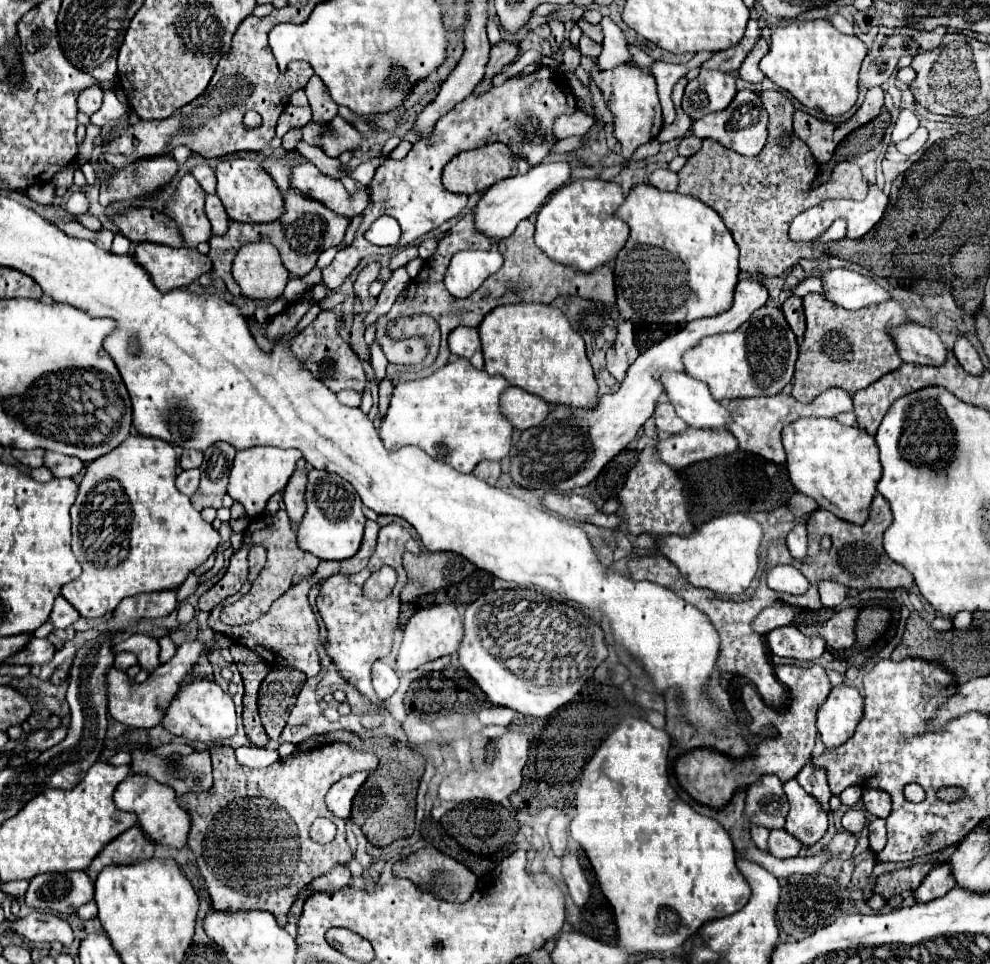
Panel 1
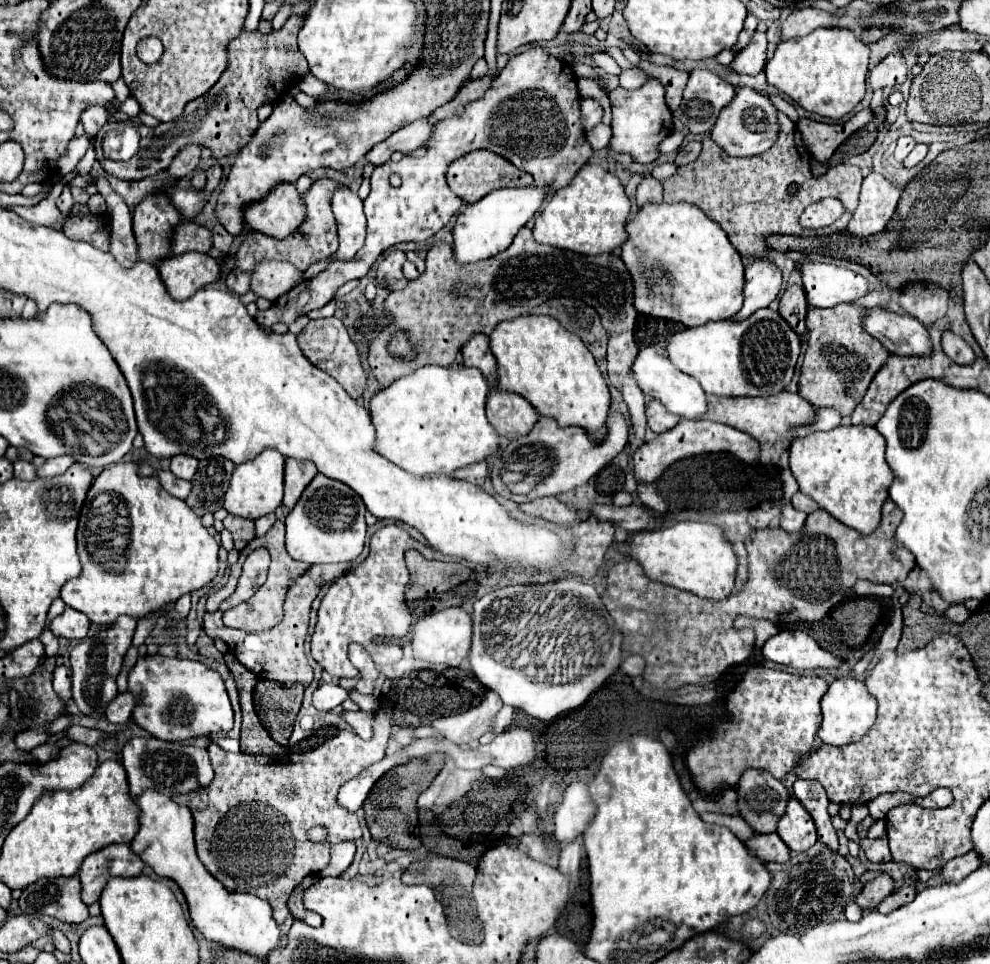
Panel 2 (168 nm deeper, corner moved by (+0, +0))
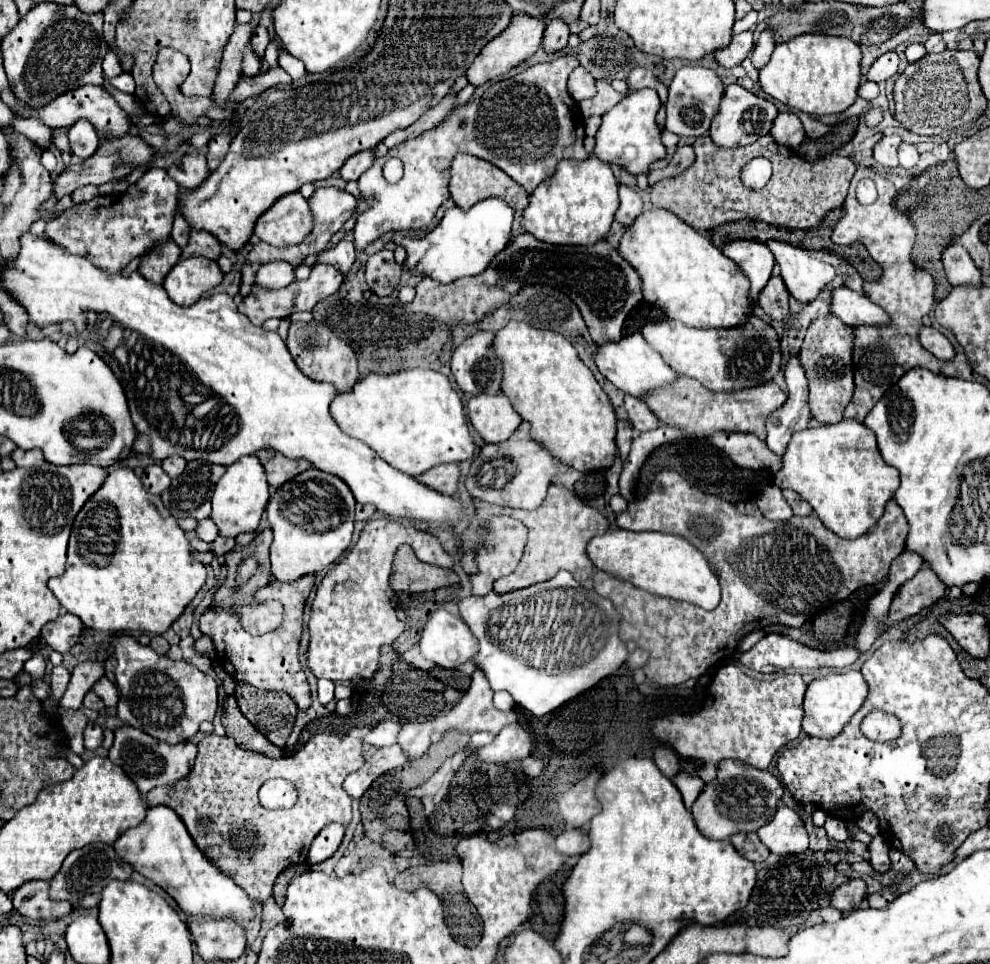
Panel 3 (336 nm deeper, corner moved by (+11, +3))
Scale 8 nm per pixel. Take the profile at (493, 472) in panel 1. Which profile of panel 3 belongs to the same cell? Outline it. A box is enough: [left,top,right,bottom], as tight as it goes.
[417,464,459,494]

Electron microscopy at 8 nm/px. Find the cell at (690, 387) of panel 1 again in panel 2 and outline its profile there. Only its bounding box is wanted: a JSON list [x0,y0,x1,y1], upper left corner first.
[632,347,708,421]

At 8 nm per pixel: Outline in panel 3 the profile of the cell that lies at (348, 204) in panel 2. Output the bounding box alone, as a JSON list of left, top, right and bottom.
[317,232,355,278]

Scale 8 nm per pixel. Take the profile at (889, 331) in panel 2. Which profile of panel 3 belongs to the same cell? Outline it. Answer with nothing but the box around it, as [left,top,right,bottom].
[829,286,887,326]

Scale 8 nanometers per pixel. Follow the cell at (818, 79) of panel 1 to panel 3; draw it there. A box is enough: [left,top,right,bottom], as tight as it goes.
[759,34,861,116]

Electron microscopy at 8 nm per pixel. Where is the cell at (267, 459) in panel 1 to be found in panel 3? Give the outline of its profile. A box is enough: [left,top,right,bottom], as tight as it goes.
[209,456,269,538]

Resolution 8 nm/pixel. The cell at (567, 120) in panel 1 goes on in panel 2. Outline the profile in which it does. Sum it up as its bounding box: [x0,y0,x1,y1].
[580,99,602,131]

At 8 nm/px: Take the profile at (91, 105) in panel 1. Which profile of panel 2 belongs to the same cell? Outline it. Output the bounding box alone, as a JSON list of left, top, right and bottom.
[82,105,108,137]

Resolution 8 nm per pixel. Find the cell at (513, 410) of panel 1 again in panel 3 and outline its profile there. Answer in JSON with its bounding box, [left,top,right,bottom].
[467,392,521,444]

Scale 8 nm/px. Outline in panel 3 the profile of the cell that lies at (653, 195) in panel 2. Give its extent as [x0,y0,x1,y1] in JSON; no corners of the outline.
[615,186,643,226]

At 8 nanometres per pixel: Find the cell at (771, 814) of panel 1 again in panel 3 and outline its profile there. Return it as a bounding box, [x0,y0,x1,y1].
[691,760,781,840]

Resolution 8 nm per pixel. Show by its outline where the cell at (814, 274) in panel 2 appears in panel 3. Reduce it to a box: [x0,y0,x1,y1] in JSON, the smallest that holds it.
[767,240,835,304]

